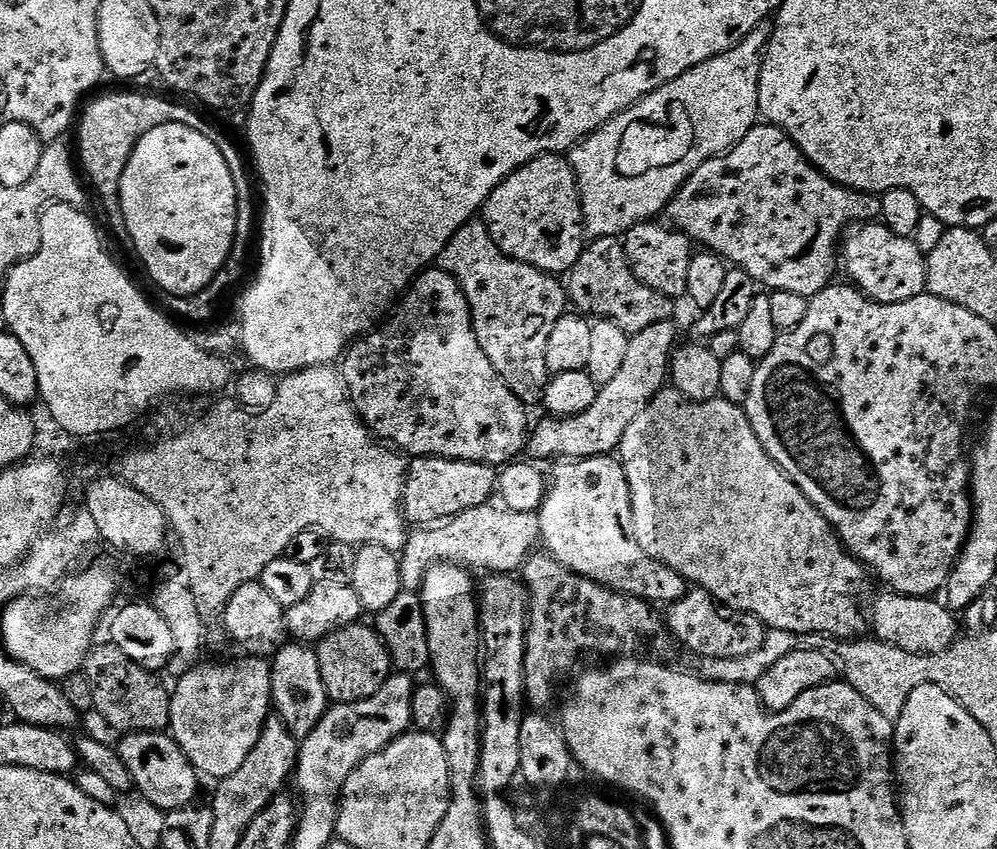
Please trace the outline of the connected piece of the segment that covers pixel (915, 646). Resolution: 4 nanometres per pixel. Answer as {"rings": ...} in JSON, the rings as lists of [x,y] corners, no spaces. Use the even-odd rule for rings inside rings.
{"rings":[[[884,590],[884,593],[872,604],[872,616],[870,612],[870,628],[873,628],[875,639],[881,644],[889,644],[892,648],[906,650],[906,654],[918,654],[919,656],[933,656],[950,650],[958,639],[956,633],[957,613],[949,608],[947,603],[939,599],[926,596],[899,596],[897,592]]]}

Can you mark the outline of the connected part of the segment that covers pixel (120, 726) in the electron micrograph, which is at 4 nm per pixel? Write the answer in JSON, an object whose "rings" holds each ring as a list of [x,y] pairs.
{"rings":[[[97,643],[88,653],[82,671],[86,678],[90,678],[90,687],[94,689],[95,715],[100,715],[114,731],[119,734],[164,732],[171,725],[172,698],[169,689],[164,689],[161,677],[126,658],[116,644]]]}

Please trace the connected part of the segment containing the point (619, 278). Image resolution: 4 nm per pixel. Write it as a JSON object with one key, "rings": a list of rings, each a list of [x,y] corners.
{"rings":[[[601,236],[585,247],[584,253],[566,273],[566,296],[577,313],[588,318],[613,320],[629,336],[654,326],[654,322],[672,320],[673,297],[662,294],[642,282],[628,265],[621,237]]]}

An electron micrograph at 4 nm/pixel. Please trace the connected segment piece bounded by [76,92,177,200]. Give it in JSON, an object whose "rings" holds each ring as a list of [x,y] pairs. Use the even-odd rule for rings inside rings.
{"rings":[[[146,93],[138,94],[112,94],[104,96],[81,111],[78,128],[78,162],[82,165],[83,173],[87,172],[116,172],[116,180],[108,184],[108,180],[96,180],[91,185],[101,200],[108,196],[108,188],[112,188],[112,200],[120,200],[120,182],[130,160],[134,146],[142,137],[150,134],[158,126],[172,124],[172,106],[177,101],[172,98],[160,96],[147,96]]]}

